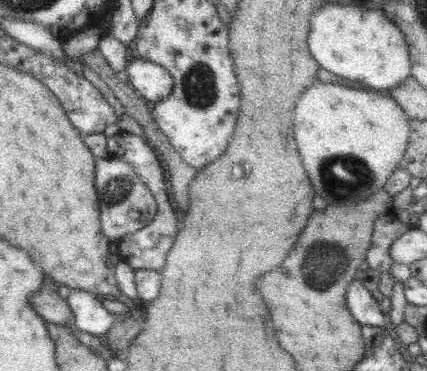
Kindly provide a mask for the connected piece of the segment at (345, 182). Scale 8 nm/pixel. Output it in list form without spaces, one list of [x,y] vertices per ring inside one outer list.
[[[315,83],[295,105],[295,141],[311,185],[327,206],[355,205],[382,189],[404,156],[409,118],[393,99],[333,83]]]

